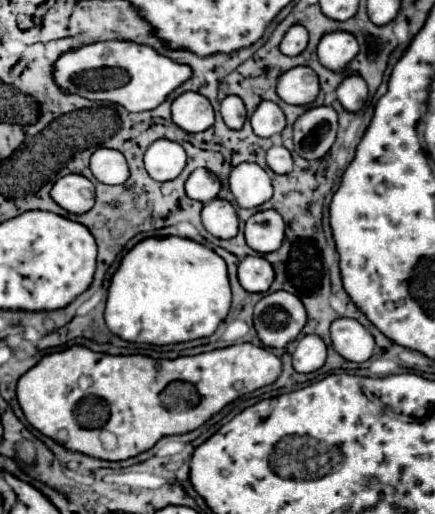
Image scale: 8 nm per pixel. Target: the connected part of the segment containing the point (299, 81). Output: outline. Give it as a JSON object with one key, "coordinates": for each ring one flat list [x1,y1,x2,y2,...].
{"coordinates":[[293,67,277,83,277,95,289,105,309,105,317,99,319,77,311,67]]}

